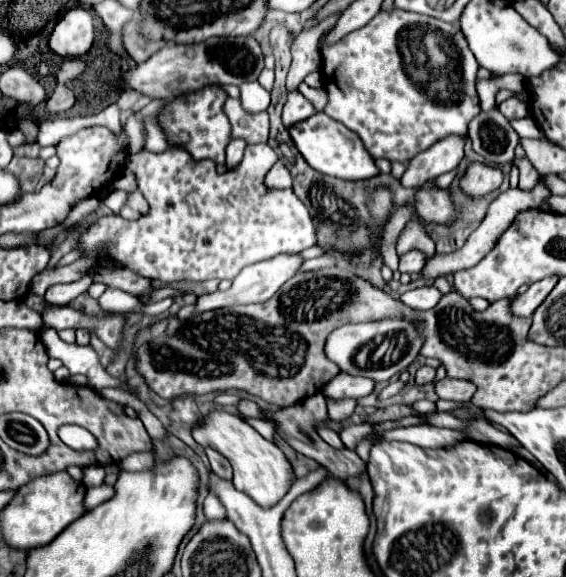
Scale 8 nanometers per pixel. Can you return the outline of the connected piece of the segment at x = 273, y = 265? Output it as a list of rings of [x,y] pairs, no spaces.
[[[281,254],[281,256],[275,256],[271,260],[263,260],[263,262],[257,262],[249,268],[243,268],[241,274],[233,280],[233,286],[227,290],[227,292],[221,292],[221,290],[215,290],[211,294],[203,294],[197,298],[197,312],[209,312],[209,310],[217,310],[217,308],[223,308],[223,306],[235,306],[235,304],[253,304],[253,302],[265,302],[273,296],[273,292],[277,292],[293,274],[297,274],[299,270],[299,264],[301,264],[301,256],[297,254]]]

